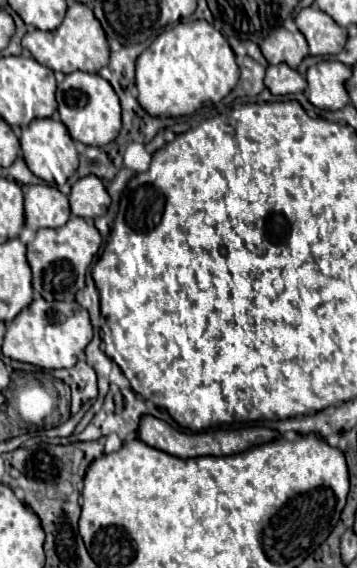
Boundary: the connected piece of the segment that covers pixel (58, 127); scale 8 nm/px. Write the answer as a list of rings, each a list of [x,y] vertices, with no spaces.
[[[52,118],[32,120],[32,124],[22,128],[20,144],[22,144],[24,160],[32,170],[32,174],[36,174],[38,178],[46,180],[52,186],[62,186],[78,168],[78,152],[74,148],[74,142],[66,126],[60,120],[52,120]]]

